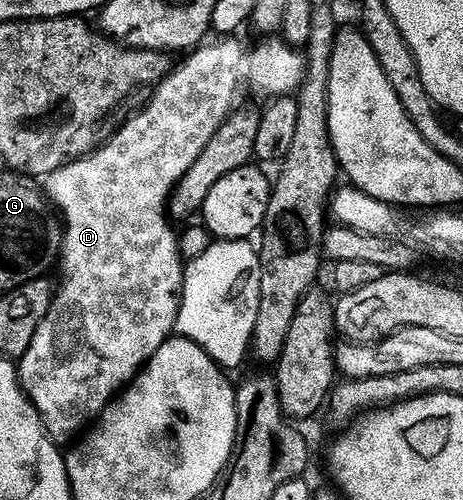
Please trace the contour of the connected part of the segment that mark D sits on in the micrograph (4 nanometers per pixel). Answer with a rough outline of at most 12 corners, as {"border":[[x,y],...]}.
{"border":[[224,36],[43,175],[60,282],[18,359],[57,443],[176,329],[177,182],[305,55]]}

